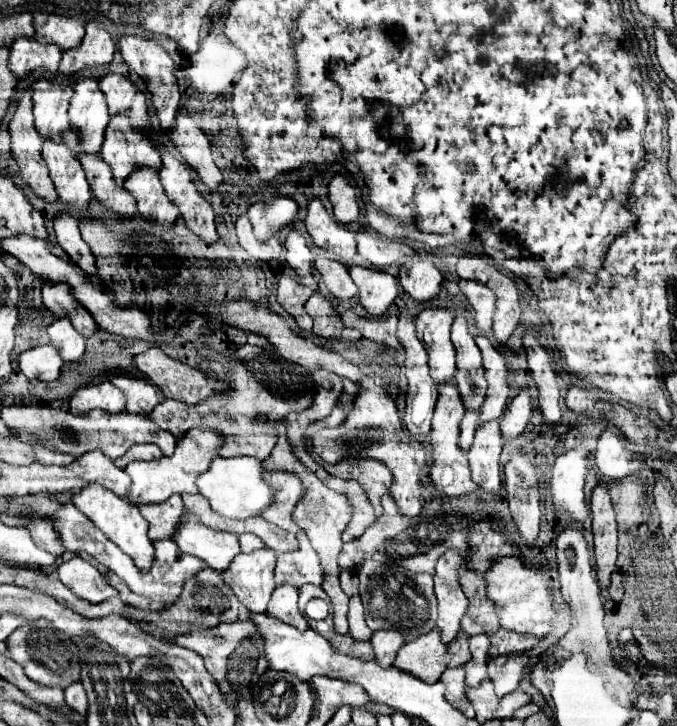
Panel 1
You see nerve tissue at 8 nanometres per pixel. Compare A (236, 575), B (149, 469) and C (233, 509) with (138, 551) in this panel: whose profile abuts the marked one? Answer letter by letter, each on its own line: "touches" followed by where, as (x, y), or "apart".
A: apart
B: touches (130, 504)
C: apart

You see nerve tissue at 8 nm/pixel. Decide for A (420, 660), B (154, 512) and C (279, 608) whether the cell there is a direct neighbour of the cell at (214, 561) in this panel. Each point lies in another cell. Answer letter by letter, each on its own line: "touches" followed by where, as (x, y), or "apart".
A: apart
B: touches (176, 529)
C: apart

